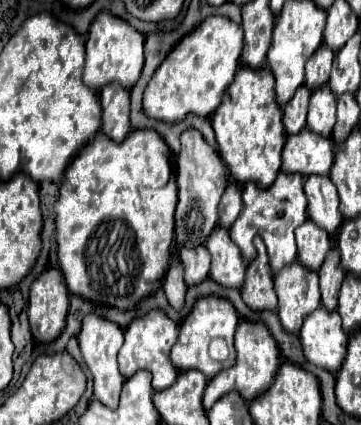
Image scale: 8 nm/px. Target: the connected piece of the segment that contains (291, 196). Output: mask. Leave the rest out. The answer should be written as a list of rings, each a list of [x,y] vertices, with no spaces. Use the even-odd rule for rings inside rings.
[[[279,173],[271,189],[259,189],[255,183],[247,183],[243,187],[243,211],[229,229],[231,239],[239,245],[241,257],[245,263],[251,263],[255,259],[255,245],[253,237],[259,235],[265,241],[267,253],[269,253],[269,265],[273,275],[279,273],[285,265],[293,263],[297,259],[297,245],[295,245],[295,229],[307,221],[307,197],[303,191],[303,177],[299,175],[287,175]]]

